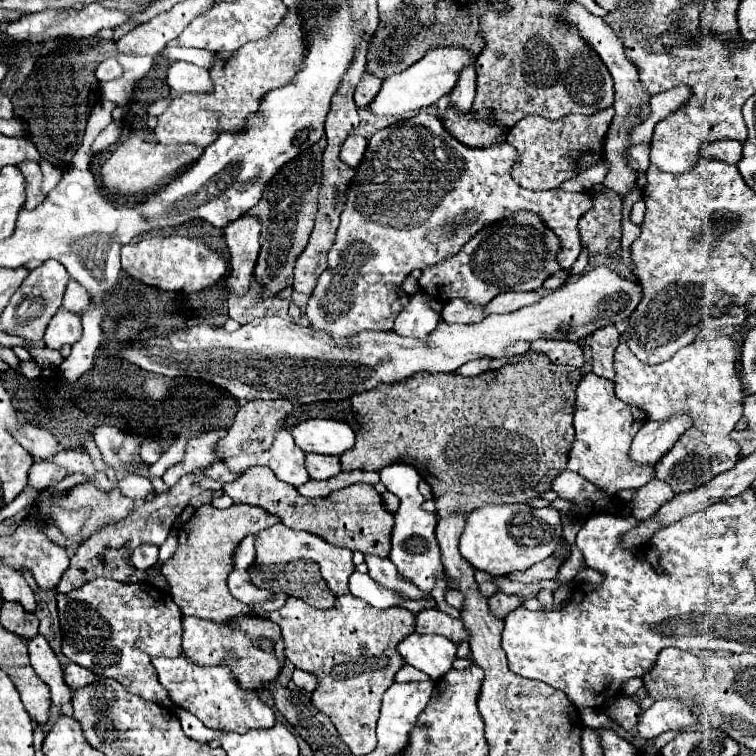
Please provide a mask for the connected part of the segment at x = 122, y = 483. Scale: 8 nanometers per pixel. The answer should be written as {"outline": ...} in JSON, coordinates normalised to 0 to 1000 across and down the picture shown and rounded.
{"outline":[[[167,627],[161,635],[156,635],[156,646],[159,646],[159,651],[164,651],[164,656],[180,659],[180,661],[204,651],[201,638],[183,627]]]}

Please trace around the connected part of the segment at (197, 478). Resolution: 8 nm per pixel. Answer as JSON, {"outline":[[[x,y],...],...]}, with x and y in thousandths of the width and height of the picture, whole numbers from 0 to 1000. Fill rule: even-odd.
{"outline":[[[265,624],[241,630],[225,646],[222,653],[209,653],[201,664],[190,664],[188,669],[183,669],[172,683],[167,683],[167,688],[143,693],[143,698],[132,698],[132,704],[122,706],[111,720],[106,720],[101,733],[93,738],[93,751],[85,757],[79,772],[74,775],[74,783],[93,783],[124,765],[148,765],[148,767],[159,767],[159,770],[169,767],[180,757],[180,749],[172,741],[175,730],[185,720],[214,722],[225,704],[225,696],[241,680],[241,675],[249,669],[249,661],[254,656],[267,653],[270,648],[291,648],[291,646],[294,646],[294,638],[283,638],[272,630],[267,630]]]}

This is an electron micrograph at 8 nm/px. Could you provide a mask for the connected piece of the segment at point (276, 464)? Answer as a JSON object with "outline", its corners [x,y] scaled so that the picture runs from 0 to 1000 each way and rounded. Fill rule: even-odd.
{"outline":[[[376,566],[365,571],[360,593],[328,603],[310,603],[296,611],[304,619],[304,624],[312,627],[320,627],[333,616],[354,616],[370,635],[386,643],[397,643],[410,635],[407,622],[402,616],[402,598],[389,587],[384,571]]]}

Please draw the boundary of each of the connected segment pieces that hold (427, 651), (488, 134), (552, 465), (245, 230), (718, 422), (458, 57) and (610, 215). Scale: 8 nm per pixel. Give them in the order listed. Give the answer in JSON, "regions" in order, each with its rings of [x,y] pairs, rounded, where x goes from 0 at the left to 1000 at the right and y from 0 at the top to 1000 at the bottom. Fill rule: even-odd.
{"regions":[[[[542,839],[526,852],[526,862],[534,873],[563,889],[571,899],[582,899],[593,886],[598,886],[598,876],[603,873],[603,852],[587,841],[556,841]]],[[[593,140],[585,156],[585,167],[587,172],[593,172],[595,180],[601,180],[619,196],[646,196],[667,190],[672,177],[672,169],[656,164],[651,143],[640,143],[635,148],[622,146],[616,151],[608,151],[603,148],[603,143]]],[[[704,468],[688,481],[667,484],[661,489],[640,492],[627,500],[606,497],[606,495],[550,495],[545,500],[538,500],[521,508],[521,511],[505,511],[497,516],[487,516],[479,521],[466,524],[466,542],[471,545],[471,556],[476,561],[471,571],[468,593],[455,598],[450,603],[452,623],[484,622],[503,624],[508,616],[519,611],[534,611],[548,616],[558,632],[571,643],[574,664],[577,664],[577,677],[582,685],[593,683],[601,675],[608,677],[624,677],[640,667],[680,667],[680,664],[698,664],[704,659],[712,659],[720,648],[728,648],[730,632],[749,619],[749,606],[759,582],[759,563],[757,563],[757,548],[759,548],[759,524],[762,524],[762,511],[770,503],[770,495],[759,484],[735,484],[730,481],[720,468]]],[[[317,286],[312,294],[296,302],[296,315],[304,331],[304,365],[299,370],[299,381],[315,389],[328,384],[331,368],[336,362],[336,349],[341,341],[341,312],[344,312],[344,291],[339,286]]],[[[828,439],[820,444],[820,455],[812,466],[815,503],[812,516],[820,529],[841,534],[857,548],[857,556],[881,556],[894,545],[915,545],[929,571],[966,574],[981,550],[979,529],[984,529],[981,508],[971,495],[974,463],[968,447],[921,450],[915,458],[905,458],[884,479],[860,484],[847,479],[828,455]]],[[[577,63],[566,69],[558,79],[545,85],[529,98],[519,98],[505,108],[503,122],[497,124],[497,132],[487,138],[487,148],[495,153],[532,153],[540,148],[556,148],[558,143],[571,140],[579,135],[582,127],[595,122],[606,106],[606,95],[614,90],[614,85],[622,85],[624,77],[619,74],[616,66],[608,63]]],[[[788,243],[788,249],[778,251],[778,257],[783,259],[783,275],[767,291],[767,317],[780,336],[798,336],[815,345],[823,312],[823,267],[796,243]]]]}

